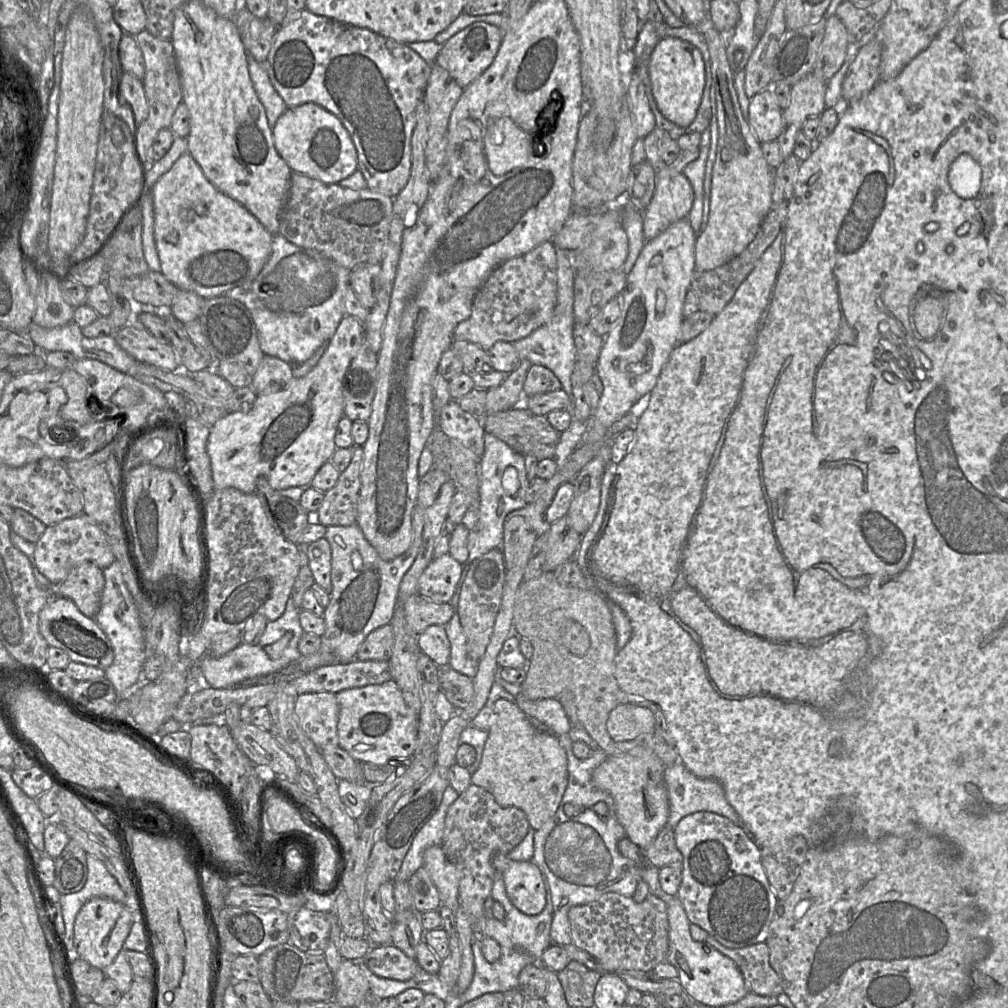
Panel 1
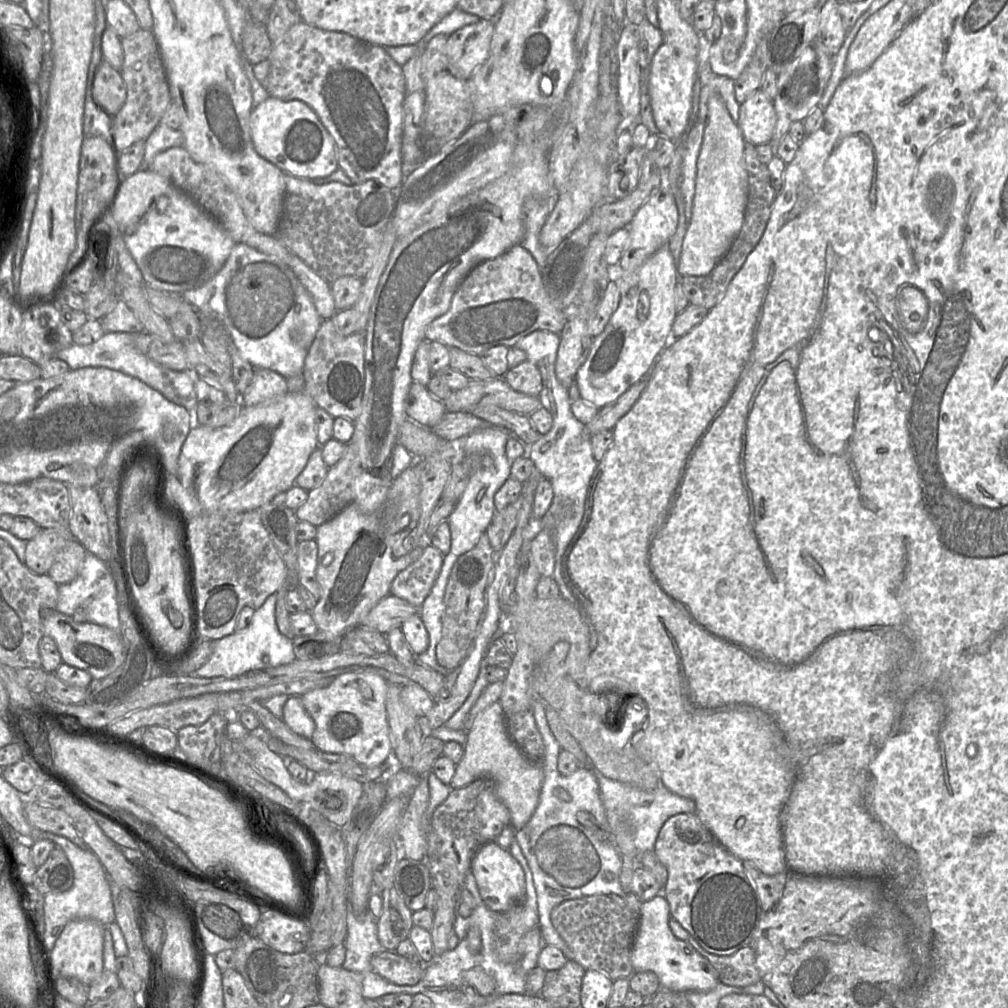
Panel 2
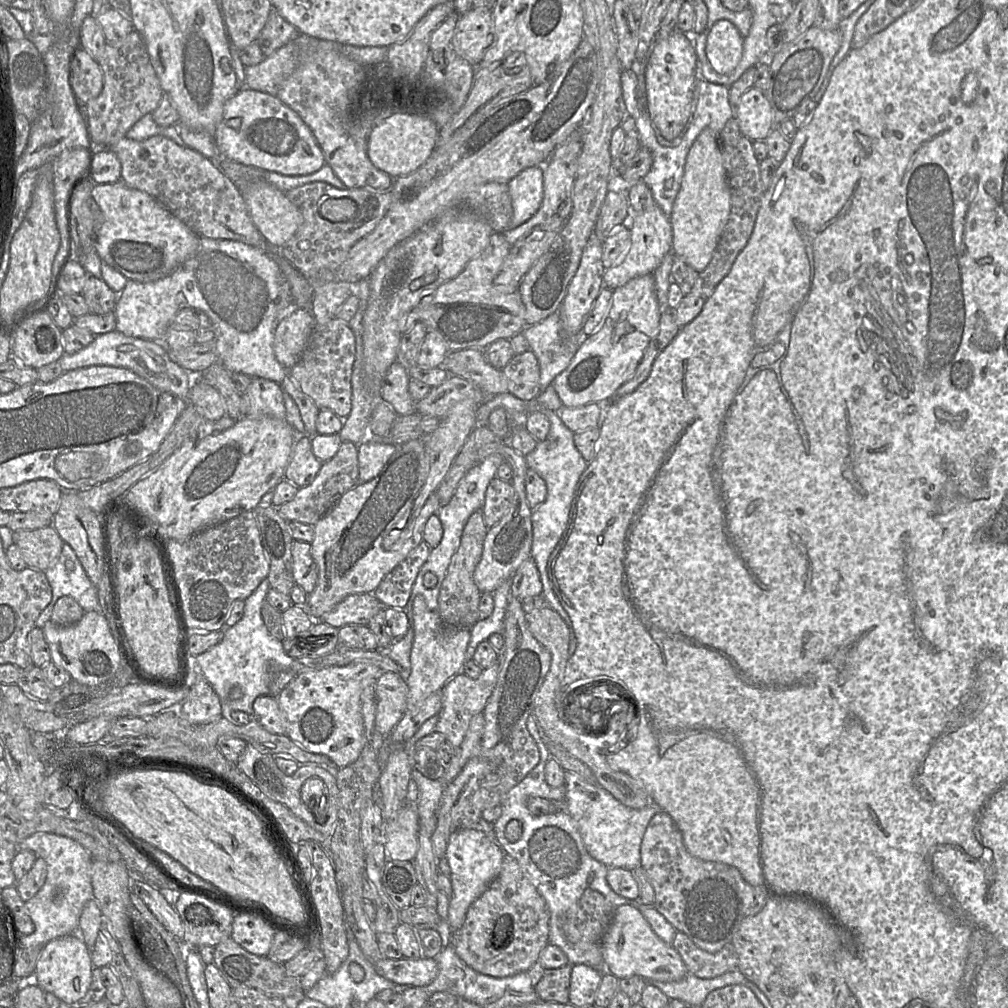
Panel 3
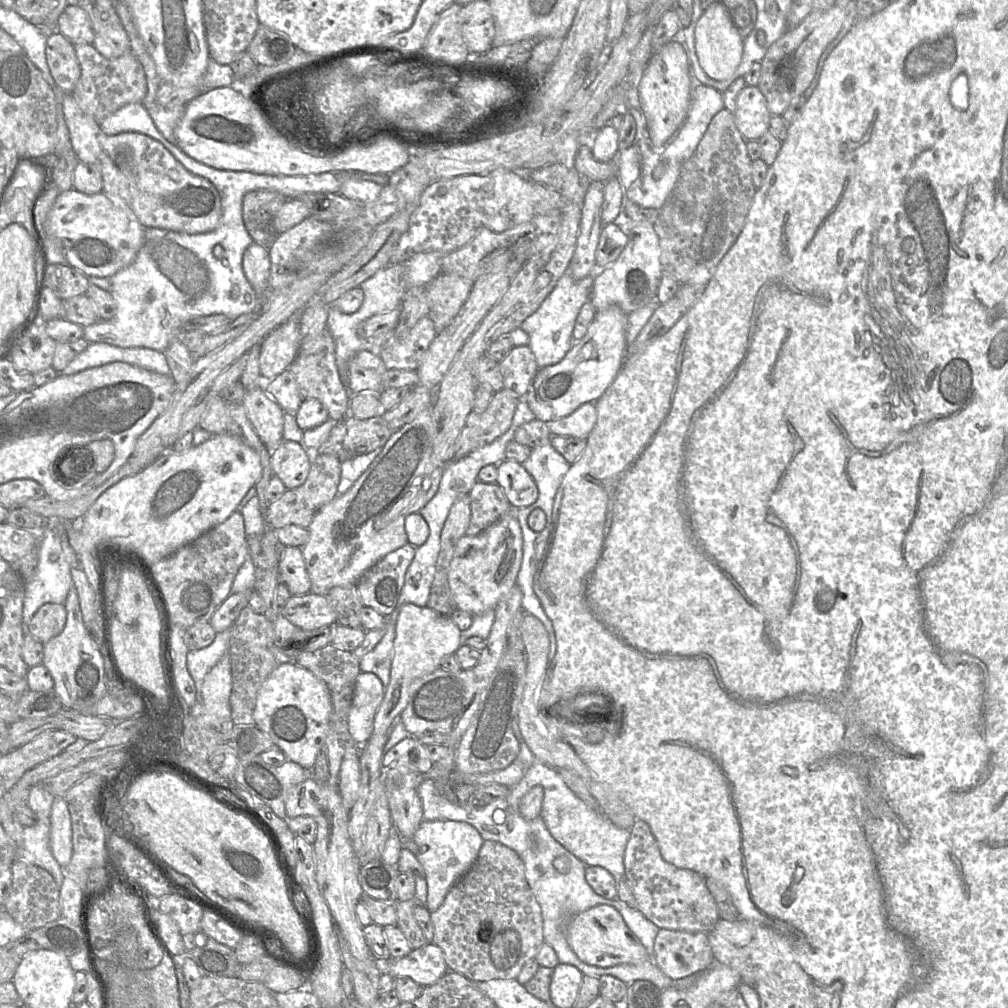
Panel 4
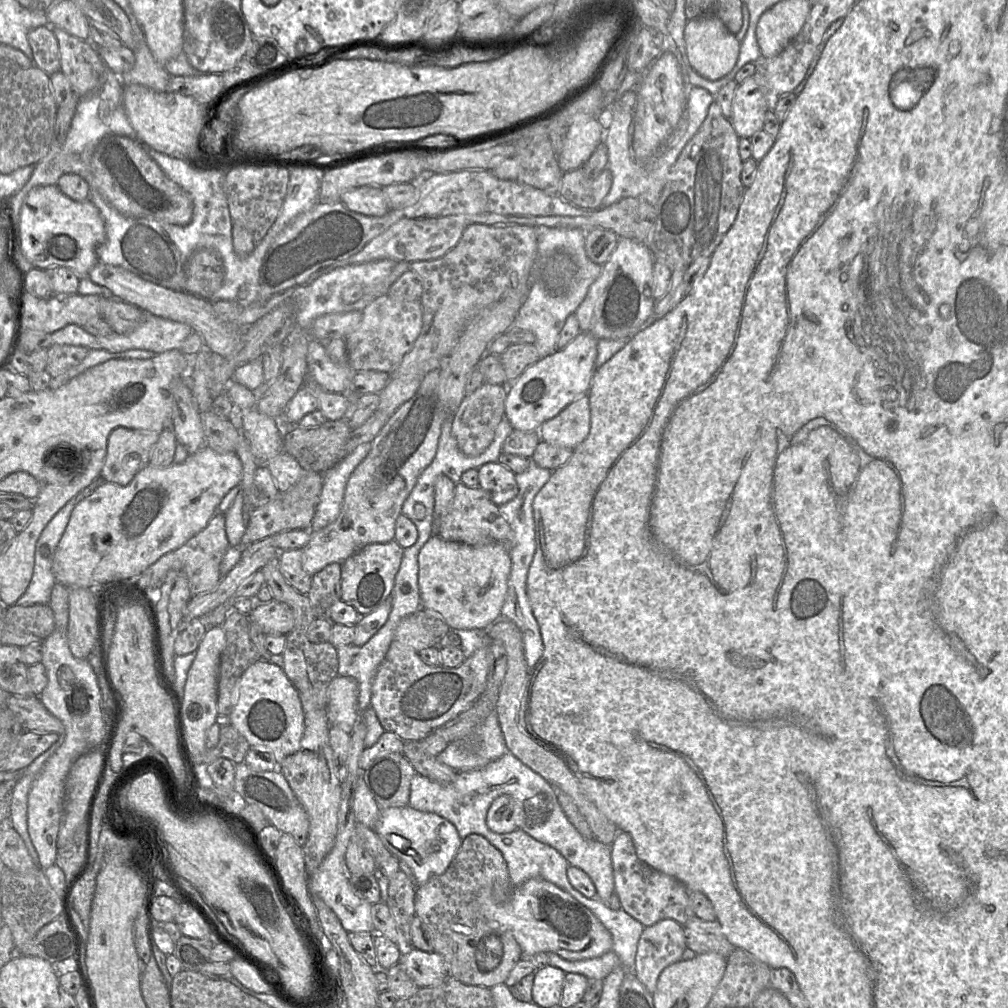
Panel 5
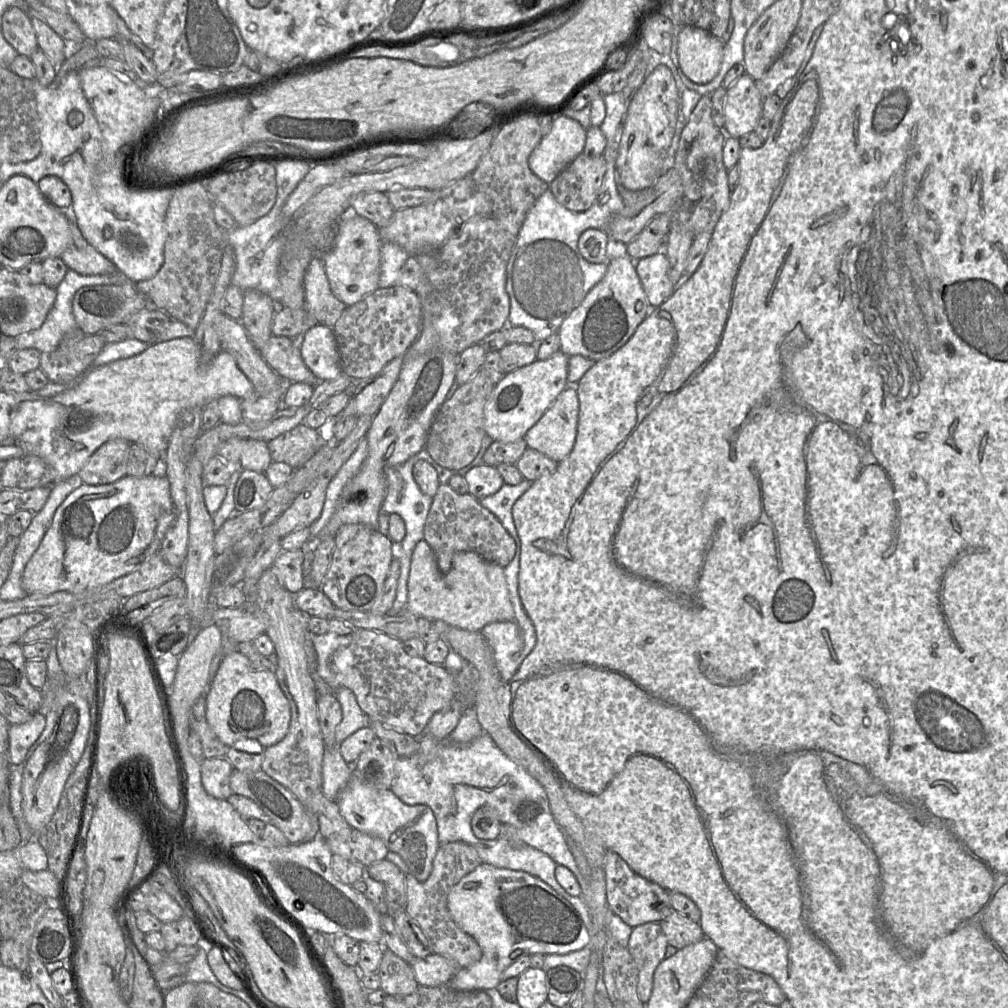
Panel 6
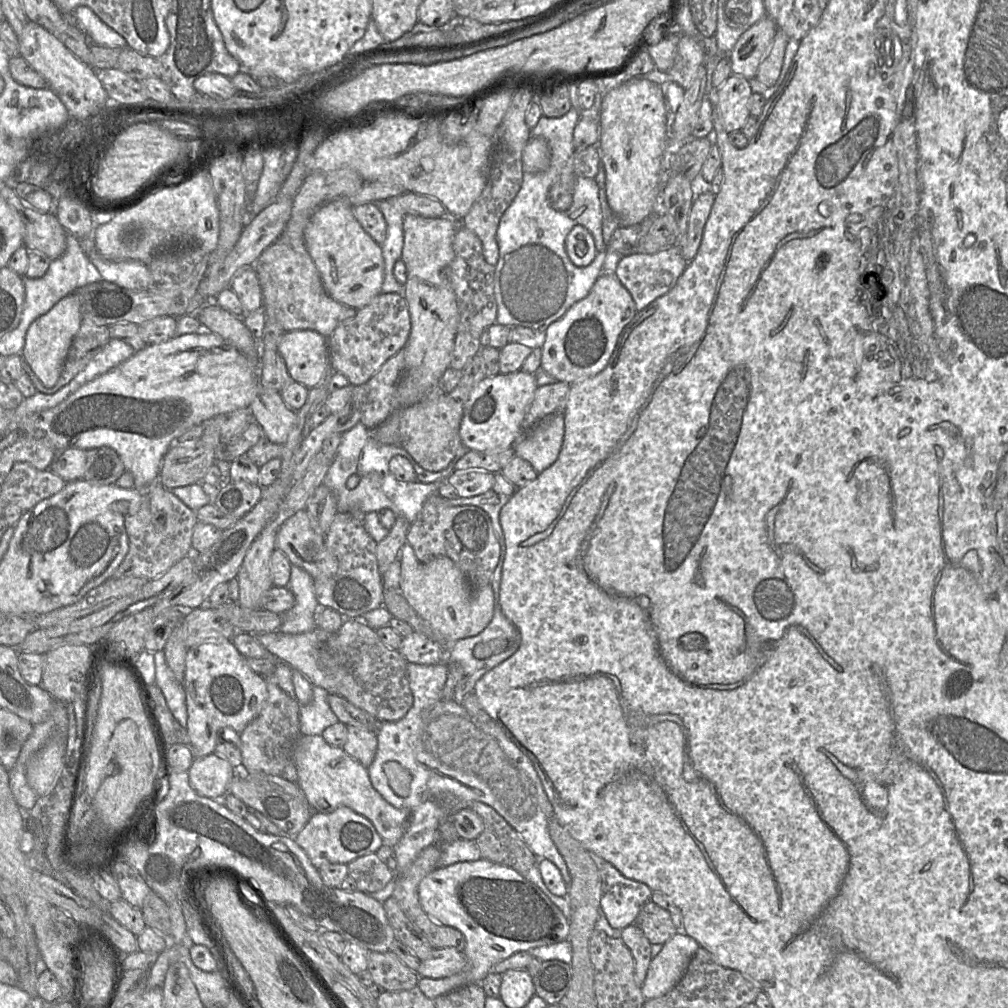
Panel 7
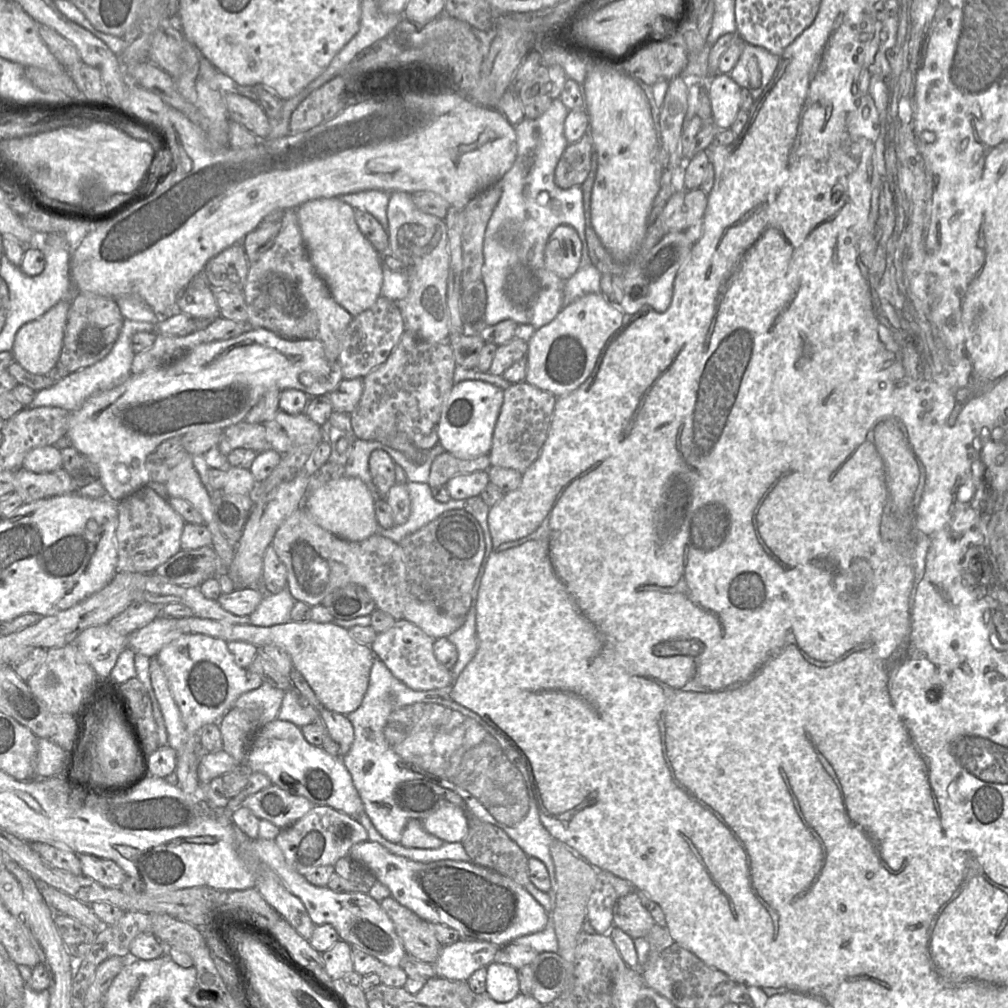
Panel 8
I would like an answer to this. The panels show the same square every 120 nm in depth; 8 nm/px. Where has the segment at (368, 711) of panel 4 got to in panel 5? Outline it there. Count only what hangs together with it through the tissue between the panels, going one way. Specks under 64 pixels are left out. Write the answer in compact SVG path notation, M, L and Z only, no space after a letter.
M337 676L328 687L327 718L336 726L351 734L361 721L358 706L359 683L350 676Z

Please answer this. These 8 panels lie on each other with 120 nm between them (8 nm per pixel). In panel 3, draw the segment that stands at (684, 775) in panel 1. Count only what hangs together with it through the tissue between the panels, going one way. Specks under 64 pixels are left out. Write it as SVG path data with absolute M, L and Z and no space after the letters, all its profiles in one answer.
M565 771L566 796L564 800L565 811L577 822L579 832L588 853L608 868L622 868L633 873L640 866L641 842L647 826L652 817L663 812L659 806L652 803L643 809L632 809L619 802L610 792L596 783L585 781L580 775Z

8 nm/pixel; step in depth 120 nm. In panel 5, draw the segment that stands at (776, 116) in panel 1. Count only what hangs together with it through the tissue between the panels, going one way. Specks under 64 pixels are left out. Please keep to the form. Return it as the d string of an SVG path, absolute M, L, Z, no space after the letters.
M753 76L738 85L732 101L730 120L740 138L750 138L762 130L767 111L765 98Z

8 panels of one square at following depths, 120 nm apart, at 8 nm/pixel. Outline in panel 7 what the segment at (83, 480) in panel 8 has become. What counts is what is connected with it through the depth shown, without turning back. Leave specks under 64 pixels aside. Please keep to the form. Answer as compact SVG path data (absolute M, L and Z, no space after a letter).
M111 448L87 450L88 464L84 480L101 484L109 483L122 488L134 486L133 476L126 472L125 465L117 452Z

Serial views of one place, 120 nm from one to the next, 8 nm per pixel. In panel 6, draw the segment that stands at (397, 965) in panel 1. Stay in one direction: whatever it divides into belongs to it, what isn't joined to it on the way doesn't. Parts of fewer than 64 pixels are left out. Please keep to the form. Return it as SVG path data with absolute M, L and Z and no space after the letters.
M432 953L425 958L415 958L409 964L420 986L446 985L456 973L454 962L436 953Z

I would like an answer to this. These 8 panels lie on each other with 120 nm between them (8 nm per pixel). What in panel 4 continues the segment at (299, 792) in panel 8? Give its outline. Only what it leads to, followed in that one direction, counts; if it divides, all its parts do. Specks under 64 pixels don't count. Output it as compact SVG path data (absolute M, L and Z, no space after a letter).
M423 820L407 847L418 859L424 870L427 899L424 905L430 912L437 910L450 888L471 868L484 843L484 839L472 825L455 820Z

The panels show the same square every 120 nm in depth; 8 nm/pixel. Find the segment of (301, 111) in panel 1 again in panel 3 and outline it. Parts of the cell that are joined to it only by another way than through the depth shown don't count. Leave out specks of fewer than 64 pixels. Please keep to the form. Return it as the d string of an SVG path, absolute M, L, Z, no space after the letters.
M243 85L242 89L225 103L222 118L212 137L219 152L226 159L281 175L308 175L317 172L326 164L317 140L296 112L277 96L252 90L246 85Z

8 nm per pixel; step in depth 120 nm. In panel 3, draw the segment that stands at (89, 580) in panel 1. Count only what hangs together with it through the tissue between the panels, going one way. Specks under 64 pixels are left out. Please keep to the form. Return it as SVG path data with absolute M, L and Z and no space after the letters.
M52 525L13 531L13 542L27 566L45 571L58 559L64 540Z

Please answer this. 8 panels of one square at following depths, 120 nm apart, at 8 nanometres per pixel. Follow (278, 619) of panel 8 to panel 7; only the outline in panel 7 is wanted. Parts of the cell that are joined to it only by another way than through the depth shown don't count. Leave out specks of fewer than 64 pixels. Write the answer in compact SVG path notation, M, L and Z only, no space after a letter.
M292 566L287 587L295 597L294 606L281 614L280 631L287 634L302 634L311 632L318 627L314 622L317 611L315 581L304 569Z

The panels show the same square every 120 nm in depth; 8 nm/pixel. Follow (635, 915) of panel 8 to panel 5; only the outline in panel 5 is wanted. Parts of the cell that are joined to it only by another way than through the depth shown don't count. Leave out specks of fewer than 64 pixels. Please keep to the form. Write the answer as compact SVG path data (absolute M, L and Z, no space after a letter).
M693 916L683 928L687 948L696 954L714 952L727 958L737 949L726 938L718 921L704 921Z

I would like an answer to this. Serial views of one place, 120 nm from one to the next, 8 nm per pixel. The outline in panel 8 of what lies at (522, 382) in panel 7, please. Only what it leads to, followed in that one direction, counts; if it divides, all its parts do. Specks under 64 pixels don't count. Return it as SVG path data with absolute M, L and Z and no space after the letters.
M466 380L454 384L438 422L438 444L445 452L460 459L488 455L503 400L504 389L488 382Z

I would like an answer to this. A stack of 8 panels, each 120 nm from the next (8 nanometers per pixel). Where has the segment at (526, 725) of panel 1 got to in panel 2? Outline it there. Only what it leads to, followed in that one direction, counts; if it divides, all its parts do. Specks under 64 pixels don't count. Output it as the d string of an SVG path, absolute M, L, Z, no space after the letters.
M498 701L476 715L467 736L463 758L456 764L455 774L449 785L457 789L478 778L490 778L495 784L497 796L509 809L511 826L514 829L526 827L540 801L544 780L542 765L529 761L512 741L506 729L503 708Z

